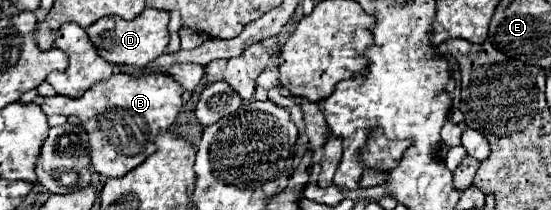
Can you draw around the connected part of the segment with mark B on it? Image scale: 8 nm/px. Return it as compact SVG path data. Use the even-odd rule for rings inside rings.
M118 72L112 78L94 84L80 98L52 96L46 98L42 110L46 116L50 114L74 114L80 124L88 132L90 144L90 160L94 172L106 178L120 178L128 174L132 168L142 164L154 150L154 140L158 134L166 132L180 108L182 108L182 86L172 76L148 74L148 76L132 76Z

